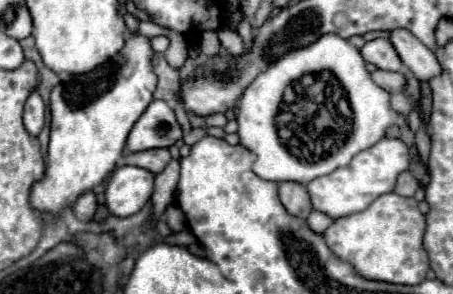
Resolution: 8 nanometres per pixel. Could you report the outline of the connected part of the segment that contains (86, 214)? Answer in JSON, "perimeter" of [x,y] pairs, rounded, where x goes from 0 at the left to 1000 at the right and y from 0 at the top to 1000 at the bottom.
{"perimeter":[[[194,650],[194,656],[177,663],[177,670],[163,684],[159,718],[163,718],[163,731],[168,731],[177,752],[199,752],[203,731],[212,724],[212,670],[208,670],[208,656]]]}

